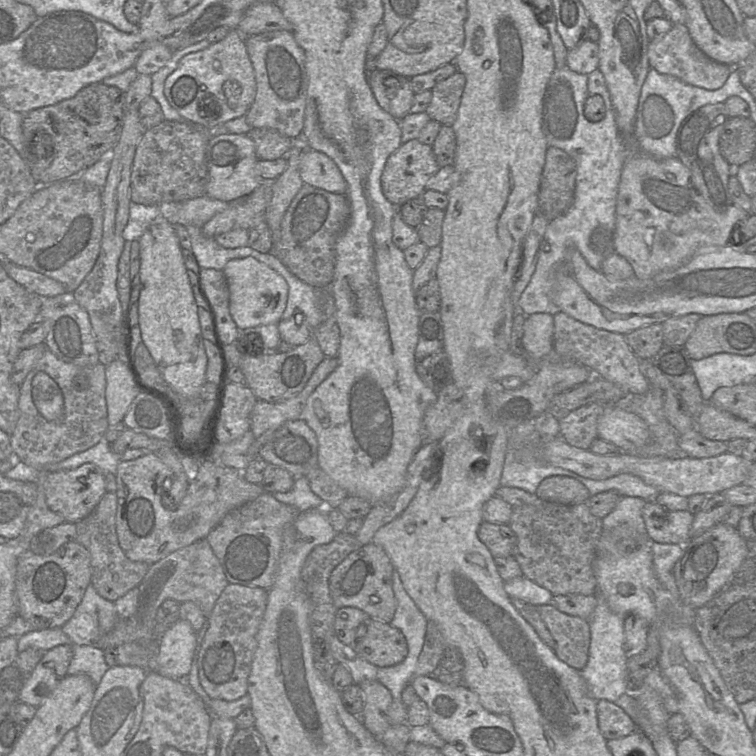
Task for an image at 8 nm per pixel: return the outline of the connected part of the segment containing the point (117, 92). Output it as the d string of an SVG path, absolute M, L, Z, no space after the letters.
M103 82L92 83L81 89L74 97L34 109L25 114L21 132L19 155L27 164L37 187L65 180L96 163L107 151L117 144L125 116L126 92Z

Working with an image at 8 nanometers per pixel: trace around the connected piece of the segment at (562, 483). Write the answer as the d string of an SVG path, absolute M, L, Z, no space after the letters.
M550 476L545 478L537 487L536 495L541 500L564 505L585 503L591 497L589 490L581 482L567 476Z

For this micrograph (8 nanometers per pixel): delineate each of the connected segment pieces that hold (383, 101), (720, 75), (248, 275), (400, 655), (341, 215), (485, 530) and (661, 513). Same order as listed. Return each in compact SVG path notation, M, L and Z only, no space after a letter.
M373 69L367 79L378 104L393 118L399 121L411 113L415 93L407 77Z
M675 24L666 34L651 40L648 46L650 66L661 74L674 76L681 81L707 90L721 88L733 67L709 58L692 40L687 26Z
M253 257L232 259L222 272L229 288L230 315L239 329L279 323L288 297L288 286L281 275Z
M367 619L365 636L353 645L362 659L376 667L389 667L402 662L408 654L408 644L403 633L380 620Z
M304 184L289 205L281 222L281 238L273 243L273 253L302 282L326 288L333 279L335 268L335 243L345 229L350 217L350 204L343 194L335 194L324 189Z
M483 521L478 529L478 537L490 550L493 557L514 555L517 536L508 524Z
M648 501L642 516L653 542L685 545L691 539L694 515L688 510L671 511L656 501Z

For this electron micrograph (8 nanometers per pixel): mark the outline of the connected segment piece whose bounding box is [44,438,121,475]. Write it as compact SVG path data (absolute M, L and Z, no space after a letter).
M102 438L96 445L76 453L60 462L50 464L44 470L47 473L53 471L72 470L85 463L92 463L100 468L104 473L116 475L120 456L111 450L110 443Z

